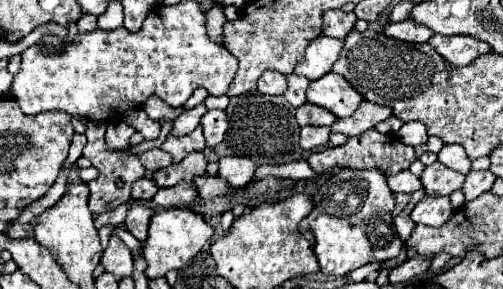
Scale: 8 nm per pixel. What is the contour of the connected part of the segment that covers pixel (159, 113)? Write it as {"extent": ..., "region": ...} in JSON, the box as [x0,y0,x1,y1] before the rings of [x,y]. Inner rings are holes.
{"extent":[143,96,179,122],"region":[[[149,96],[149,100],[145,100],[145,104],[143,104],[143,110],[149,114],[149,118],[159,120],[159,122],[161,122],[163,118],[173,116],[173,114],[179,112],[179,108],[169,108],[169,106],[165,106],[165,102],[161,102],[161,98],[157,98],[157,96]]]}

